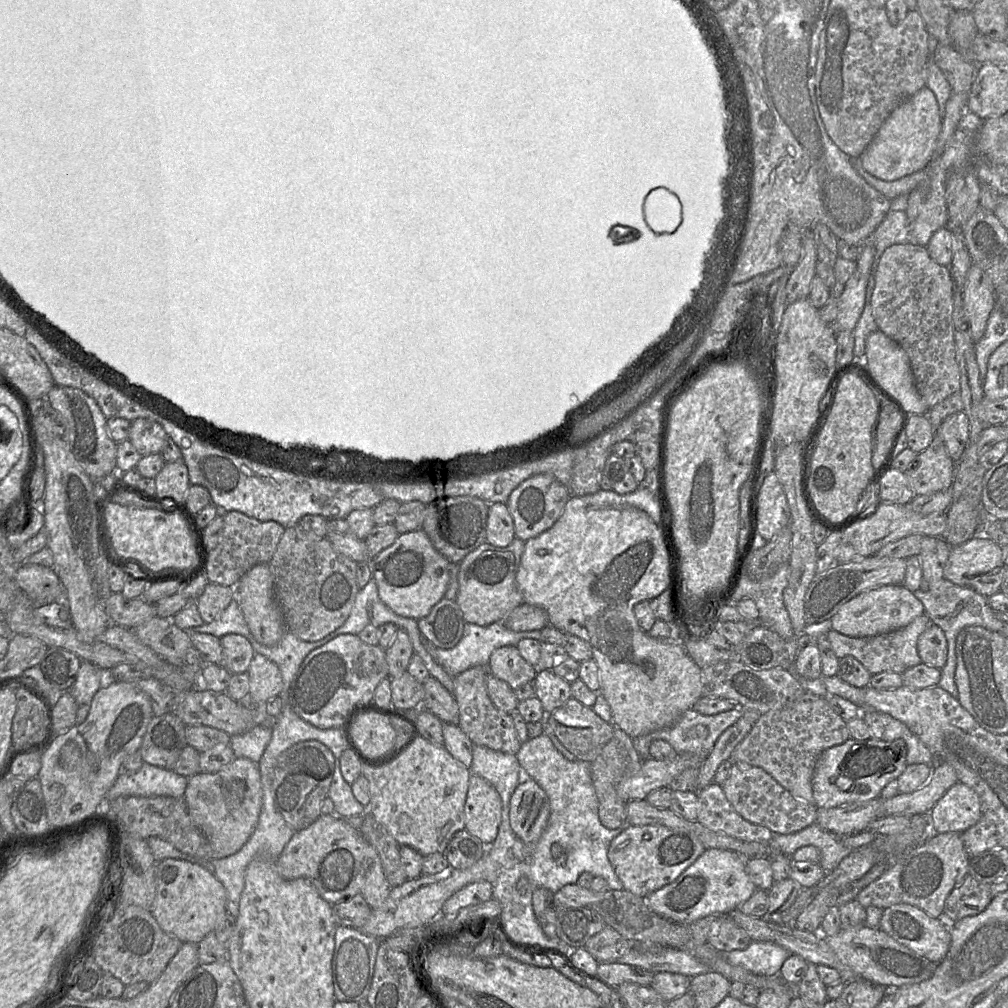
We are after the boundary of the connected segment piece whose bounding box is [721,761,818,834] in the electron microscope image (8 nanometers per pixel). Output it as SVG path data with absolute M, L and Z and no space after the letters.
M733 761L730 774L721 787L739 815L751 823L769 828L773 833L794 833L816 823L818 807L794 797L761 767Z

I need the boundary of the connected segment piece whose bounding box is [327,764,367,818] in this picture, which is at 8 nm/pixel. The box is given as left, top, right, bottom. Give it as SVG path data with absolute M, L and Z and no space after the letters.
M336 764L327 795L334 804L334 815L352 818L363 816L367 812L367 808L362 806L354 797L351 785L344 780L340 766L336 766Z

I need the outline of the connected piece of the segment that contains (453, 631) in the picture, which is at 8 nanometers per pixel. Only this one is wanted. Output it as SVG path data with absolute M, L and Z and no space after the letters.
M443 598L417 624L422 636L434 647L451 649L461 639L465 622L458 604Z

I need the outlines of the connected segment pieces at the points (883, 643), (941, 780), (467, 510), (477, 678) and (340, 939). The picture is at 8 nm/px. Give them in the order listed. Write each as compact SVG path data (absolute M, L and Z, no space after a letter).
M924 613L915 618L906 627L893 632L873 637L855 638L843 635L835 630L830 630L827 633L827 638L835 655L839 659L853 656L863 664L871 675L882 672L903 673L907 669L922 663L917 649L917 642L920 635L932 624L932 620Z
M942 761L932 770L929 781L923 787L884 800L880 817L929 814L936 802L958 781L954 767Z
M471 496L436 499L426 504L422 529L439 553L451 564L459 564L463 558L486 542L487 517L490 504Z
M476 666L454 677L452 695L459 707L458 727L467 735L474 745L516 755L521 747L517 738L512 716L492 703L487 691L487 667Z
M337 926L332 958L332 982L337 1002L366 1002L370 991L380 940L359 929Z

